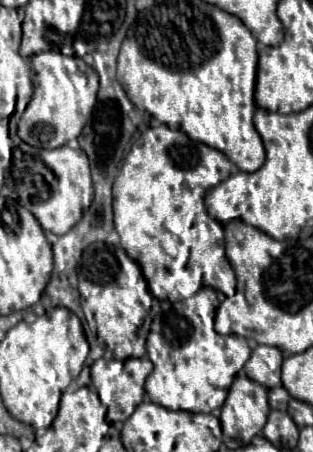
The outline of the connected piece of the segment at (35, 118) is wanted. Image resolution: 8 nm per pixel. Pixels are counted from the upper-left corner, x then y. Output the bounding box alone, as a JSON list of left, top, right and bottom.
[18,51,98,149]

